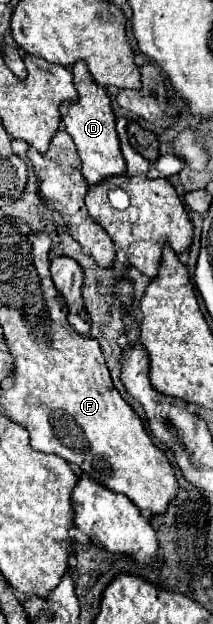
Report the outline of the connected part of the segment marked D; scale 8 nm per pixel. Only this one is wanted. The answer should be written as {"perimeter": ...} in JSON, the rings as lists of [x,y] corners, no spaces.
{"perimeter":[[[76,62],[72,66],[72,72],[74,72],[74,86],[76,86],[80,98],[74,104],[64,102],[60,106],[60,114],[62,114],[66,132],[70,132],[72,140],[78,148],[78,154],[82,160],[82,174],[84,174],[88,186],[94,186],[94,184],[100,184],[100,180],[104,180],[104,178],[126,174],[126,162],[118,148],[116,116],[112,112],[110,98],[108,98],[106,90],[92,80],[84,62],[80,62],[80,64]]]}

